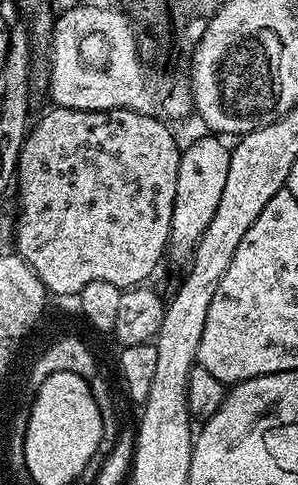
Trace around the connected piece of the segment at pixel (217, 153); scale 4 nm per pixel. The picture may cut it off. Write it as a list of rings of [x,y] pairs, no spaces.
[[[203,133],[200,139],[184,146],[179,153],[177,169],[177,197],[173,201],[173,221],[171,222],[171,241],[169,259],[175,263],[186,264],[192,251],[205,229],[209,229],[209,221],[213,221],[213,213],[217,213],[217,201],[221,201],[221,189],[225,189],[225,173],[231,160],[228,144],[222,138],[211,133]]]

